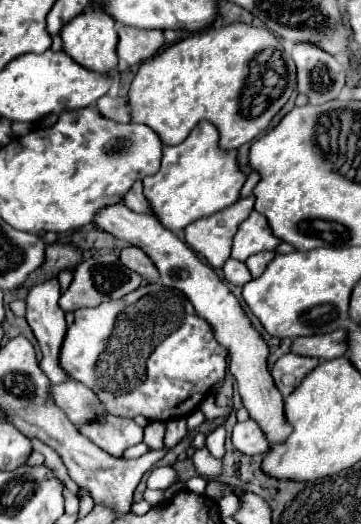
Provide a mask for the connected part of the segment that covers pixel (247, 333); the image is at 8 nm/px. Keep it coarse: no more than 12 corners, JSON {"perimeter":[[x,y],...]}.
{"perimeter":[[124,203],[94,223],[140,247],[228,351],[242,403],[270,445],[290,435],[268,345],[212,267]]}

